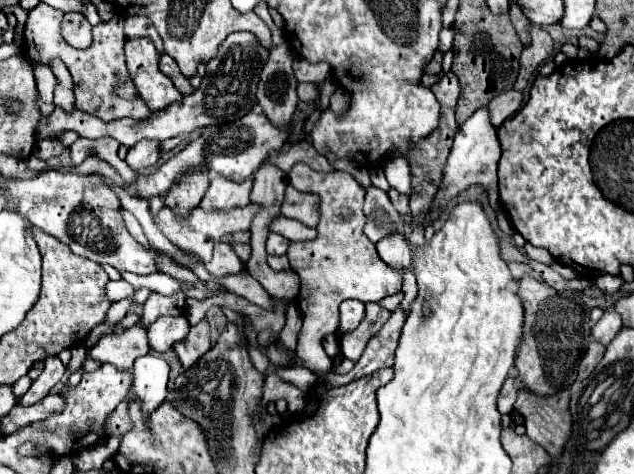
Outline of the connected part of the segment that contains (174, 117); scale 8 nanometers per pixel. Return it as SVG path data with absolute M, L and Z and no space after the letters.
M228 37L224 45L220 47L218 57L214 57L206 65L206 75L202 77L202 85L192 95L186 95L182 103L170 105L168 109L162 109L160 113L150 115L148 119L120 119L112 125L104 125L104 121L98 121L96 117L90 117L88 113L74 109L72 113L62 111L60 107L54 109L54 113L48 119L40 119L38 123L38 137L40 139L52 139L62 129L76 131L80 137L86 133L86 139L98 139L98 137L112 137L124 147L134 147L136 143L144 139L162 141L176 135L186 135L196 129L208 127L208 125L222 125L240 119L244 113L248 113L256 105L256 81L260 79L260 65L264 65L268 57L268 51L256 41L256 37Z

